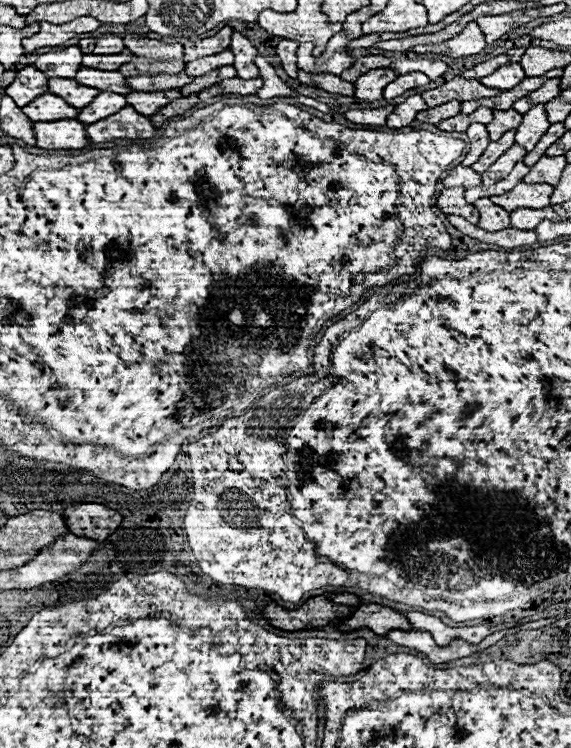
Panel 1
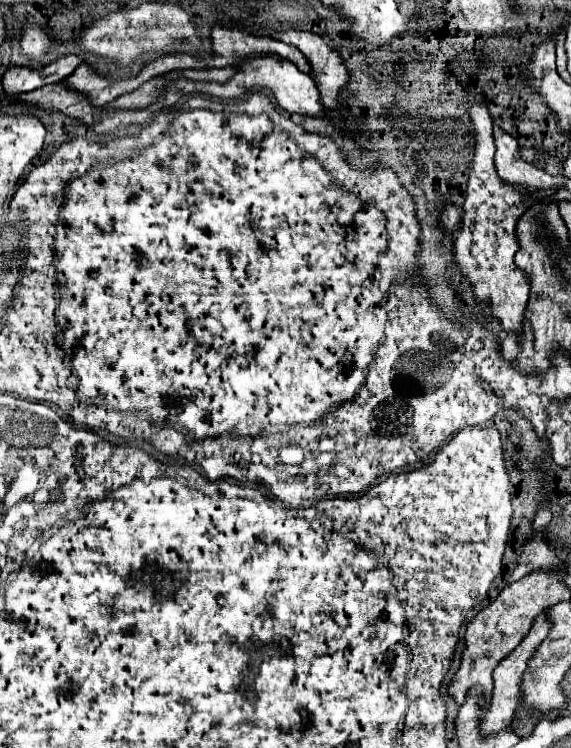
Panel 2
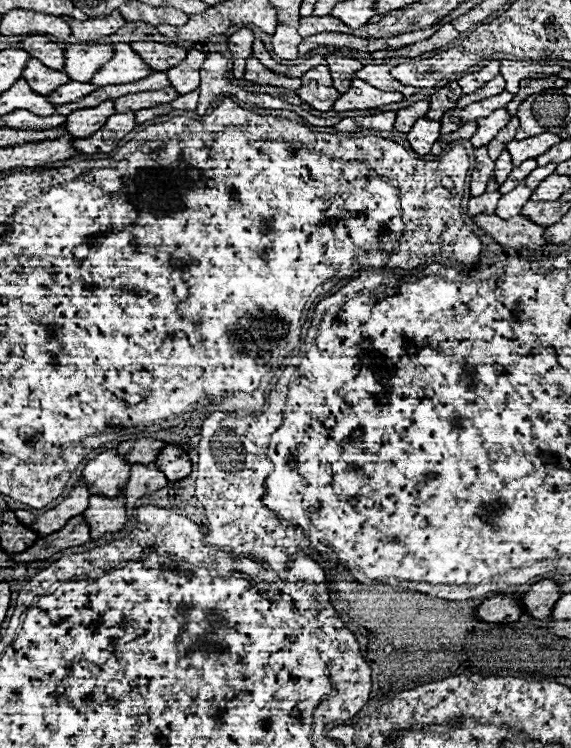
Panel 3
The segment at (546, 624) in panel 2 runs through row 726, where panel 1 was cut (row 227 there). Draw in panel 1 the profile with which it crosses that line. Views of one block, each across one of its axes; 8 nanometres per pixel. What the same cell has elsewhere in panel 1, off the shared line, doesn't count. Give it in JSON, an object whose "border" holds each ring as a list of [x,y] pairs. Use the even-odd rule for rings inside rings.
{"border":[[[478,200],[478,204],[474,206],[480,212],[480,220],[478,220],[480,228],[498,230],[498,228],[510,226],[510,214],[504,208],[498,208],[496,204],[492,204],[490,200]]]}

